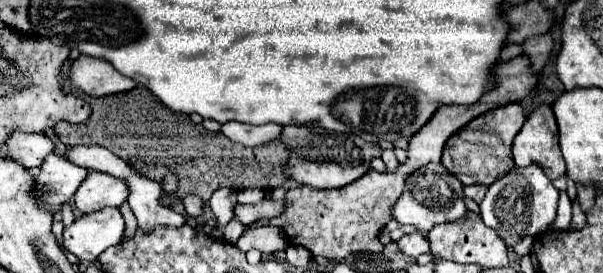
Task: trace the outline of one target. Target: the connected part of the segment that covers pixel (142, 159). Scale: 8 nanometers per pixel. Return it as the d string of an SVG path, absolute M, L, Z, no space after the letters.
M138 85L132 91L108 97L88 97L88 103L92 107L88 121L78 125L62 121L54 127L60 141L64 145L102 145L160 185L164 185L168 173L174 173L178 177L178 187L174 193L162 189L160 201L164 205L180 203L186 195L196 195L206 203L220 187L234 187L234 191L248 187L272 191L288 179L282 173L282 165L288 157L288 149L282 141L244 147L226 139L220 131L210 133L202 125L194 125L184 113L166 109L166 105L162 105L162 101L158 101L158 97L154 97L146 87Z

